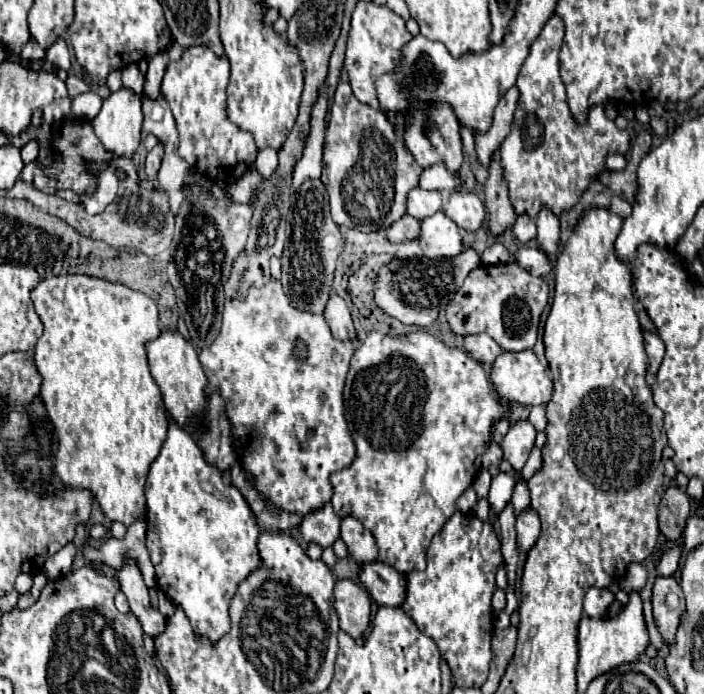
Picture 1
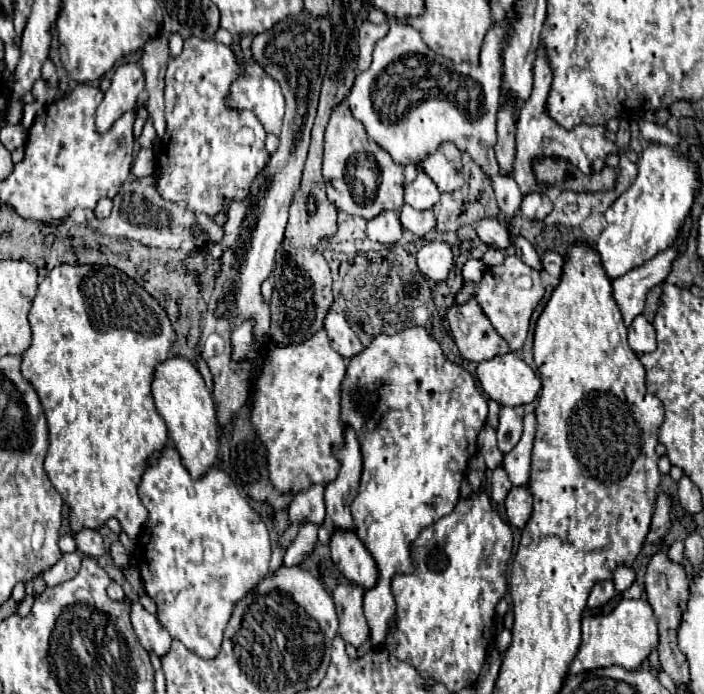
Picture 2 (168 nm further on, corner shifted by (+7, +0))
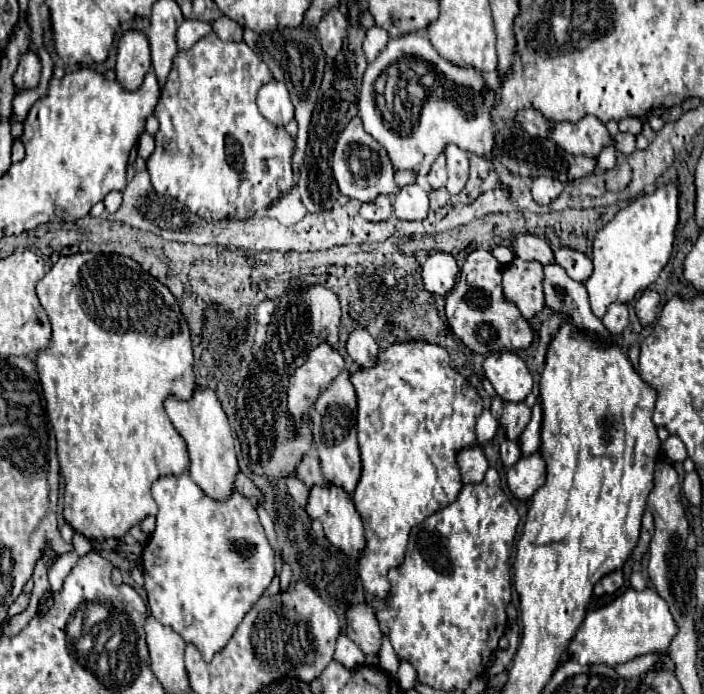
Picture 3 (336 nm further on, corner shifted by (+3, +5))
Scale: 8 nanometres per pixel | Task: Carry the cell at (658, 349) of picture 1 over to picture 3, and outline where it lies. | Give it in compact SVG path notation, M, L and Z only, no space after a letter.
M645 289L641 293L641 297L635 301L635 313L641 321L641 325L649 325L657 319L657 313L659 313L659 305L661 305L661 297L657 291L653 289Z

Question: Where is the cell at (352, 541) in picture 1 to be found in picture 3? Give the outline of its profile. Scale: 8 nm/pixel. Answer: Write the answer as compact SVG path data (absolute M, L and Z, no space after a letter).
M343 369L327 389L321 391L311 413L311 429L315 451L321 461L321 471L327 483L341 485L347 493L355 491L361 477L361 457L357 445L357 397L349 379L349 371Z

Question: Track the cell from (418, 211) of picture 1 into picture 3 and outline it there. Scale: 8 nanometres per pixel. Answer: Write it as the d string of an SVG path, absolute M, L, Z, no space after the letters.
M441 153L441 155L439 155L439 157L435 159L435 163L433 163L433 167L431 167L431 171L429 171L427 179L429 179L429 185L431 185L433 189L445 187L445 183L447 183L447 167L445 167L445 153Z

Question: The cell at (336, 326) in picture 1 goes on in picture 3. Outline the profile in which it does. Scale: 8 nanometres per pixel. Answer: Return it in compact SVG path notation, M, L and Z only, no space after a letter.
M359 327L347 339L347 353L359 367L367 369L375 365L379 357L379 345L365 329Z

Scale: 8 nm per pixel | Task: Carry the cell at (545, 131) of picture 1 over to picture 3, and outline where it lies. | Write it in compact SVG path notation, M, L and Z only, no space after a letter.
M587 115L577 123L555 123L551 141L561 149L575 155L597 157L601 149L613 145L613 137L607 127L593 115Z

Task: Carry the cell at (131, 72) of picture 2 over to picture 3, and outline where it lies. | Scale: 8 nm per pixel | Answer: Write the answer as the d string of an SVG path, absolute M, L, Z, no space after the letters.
M127 31L117 45L117 81L125 89L139 89L145 73L151 69L151 51L145 33Z

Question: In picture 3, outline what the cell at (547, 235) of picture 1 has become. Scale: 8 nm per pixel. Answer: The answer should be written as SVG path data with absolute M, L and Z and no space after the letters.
M537 177L531 185L531 193L533 193L533 199L541 205L549 205L555 197L559 197L559 193L563 191L563 183L559 179L553 179L553 177Z

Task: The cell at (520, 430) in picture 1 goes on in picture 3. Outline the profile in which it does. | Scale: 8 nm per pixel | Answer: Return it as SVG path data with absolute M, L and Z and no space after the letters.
M505 403L499 419L507 437L519 437L531 419L531 409L525 403Z

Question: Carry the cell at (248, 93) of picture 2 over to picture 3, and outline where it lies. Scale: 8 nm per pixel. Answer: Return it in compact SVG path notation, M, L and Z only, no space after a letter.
M267 83L257 95L259 111L275 125L287 125L293 119L293 103L283 83Z

